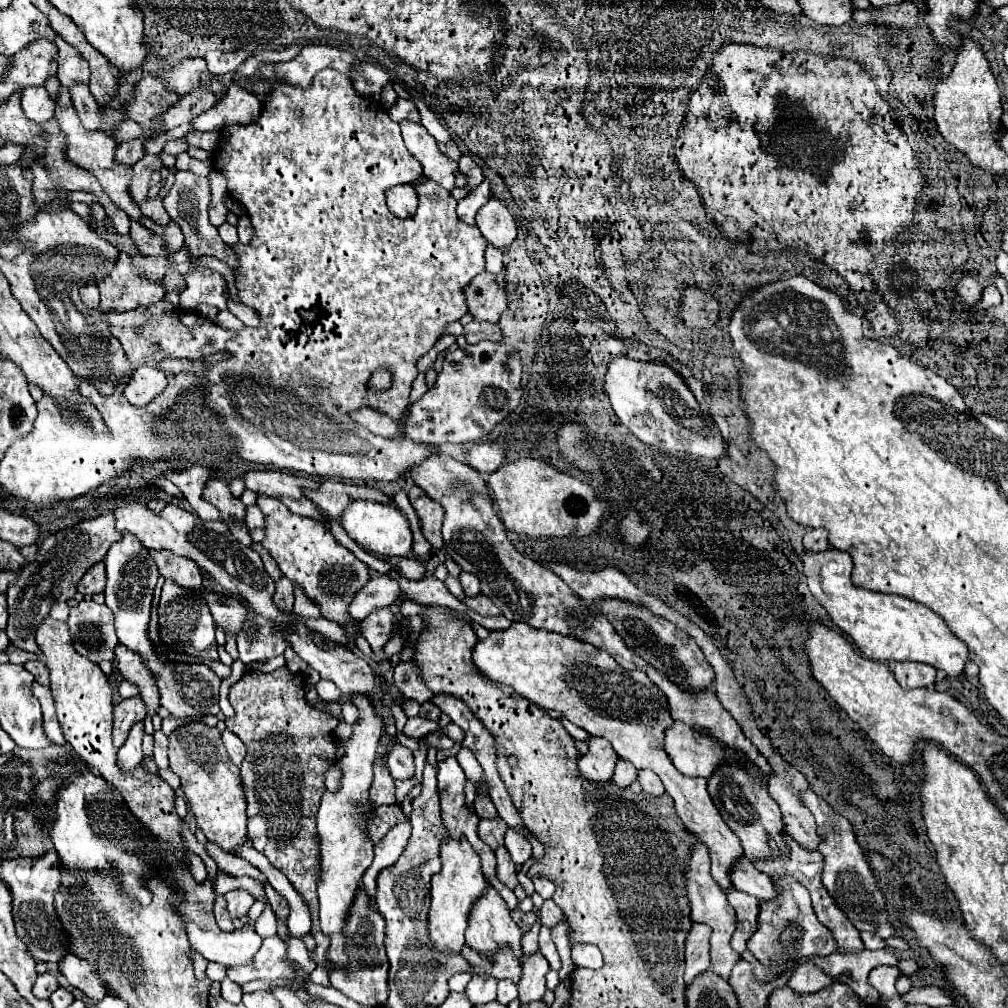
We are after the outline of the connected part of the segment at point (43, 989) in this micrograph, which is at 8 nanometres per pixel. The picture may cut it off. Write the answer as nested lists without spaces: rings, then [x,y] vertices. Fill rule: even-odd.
[[[43,973],[43,975],[37,977],[37,981],[35,981],[35,985],[33,985],[33,995],[39,997],[39,999],[49,999],[49,995],[51,995],[57,987],[59,987],[59,983],[57,983],[55,975]]]

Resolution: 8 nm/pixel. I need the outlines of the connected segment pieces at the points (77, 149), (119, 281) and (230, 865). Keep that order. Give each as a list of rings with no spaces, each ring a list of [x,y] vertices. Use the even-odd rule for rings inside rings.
[[[59,85],[59,95],[57,95],[55,103],[57,103],[57,107],[55,107],[55,119],[59,123],[61,133],[65,133],[65,155],[67,155],[67,159],[71,163],[75,163],[77,167],[81,167],[81,169],[89,171],[91,175],[95,175],[95,179],[101,183],[101,187],[109,195],[109,199],[121,211],[125,211],[131,219],[143,217],[141,211],[139,211],[139,205],[127,193],[127,187],[129,187],[133,169],[127,167],[127,165],[119,165],[119,163],[113,161],[115,149],[117,149],[117,145],[113,143],[113,139],[107,133],[103,133],[103,131],[87,131],[87,129],[83,129],[83,125],[79,123],[79,117],[75,115],[75,107],[71,107],[71,99],[69,99],[67,87]]]
[[[121,253],[117,255],[115,269],[97,283],[101,291],[101,303],[103,309],[113,311],[131,311],[137,309],[137,305],[151,305],[163,299],[163,283],[161,281],[147,281],[143,277],[137,277],[133,273],[131,257]]]
[[[199,827],[195,829],[195,837],[205,845],[205,849],[207,849],[209,855],[217,861],[217,865],[219,865],[219,869],[221,869],[223,873],[227,873],[227,875],[231,875],[231,877],[249,875],[249,877],[255,877],[255,879],[261,881],[261,883],[267,883],[267,877],[265,877],[261,871],[257,871],[251,863],[247,863],[245,859],[241,859],[241,857],[237,857],[237,855],[229,855],[229,853],[225,853],[219,845],[207,841],[207,837],[203,835],[203,831],[201,831]]]

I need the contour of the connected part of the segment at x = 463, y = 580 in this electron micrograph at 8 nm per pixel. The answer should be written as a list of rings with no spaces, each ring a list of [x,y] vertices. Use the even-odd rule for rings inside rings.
[[[461,573],[459,575],[459,580],[467,597],[479,595],[479,579],[477,579],[475,575],[471,575],[471,573]]]

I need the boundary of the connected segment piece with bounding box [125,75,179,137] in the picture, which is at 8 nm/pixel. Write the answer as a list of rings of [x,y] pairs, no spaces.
[[[143,75],[133,89],[133,99],[127,103],[125,111],[129,119],[137,121],[141,127],[147,127],[151,131],[151,137],[157,137],[161,131],[155,131],[155,127],[151,127],[151,121],[167,111],[171,103],[177,103],[177,99],[179,95],[167,91],[155,77]]]

